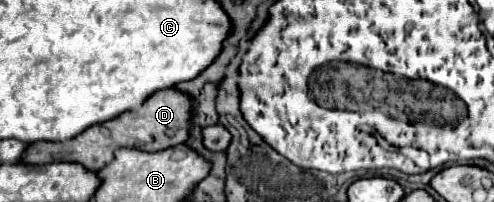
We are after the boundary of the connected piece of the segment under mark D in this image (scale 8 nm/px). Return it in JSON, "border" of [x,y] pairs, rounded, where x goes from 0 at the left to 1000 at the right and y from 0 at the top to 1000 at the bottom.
{"border":[[[354,436],[322,446],[306,465],[285,535],[249,554],[233,594],[184,624],[184,653],[164,653],[160,673],[132,703],[71,703],[51,743],[43,812],[95,812],[95,802],[156,802],[176,842],[200,842],[229,792],[237,733],[277,733],[289,752],[322,752],[354,713],[370,713],[383,673],[387,584],[387,485]]]}

